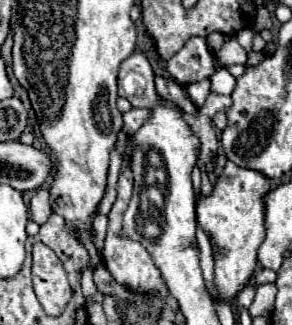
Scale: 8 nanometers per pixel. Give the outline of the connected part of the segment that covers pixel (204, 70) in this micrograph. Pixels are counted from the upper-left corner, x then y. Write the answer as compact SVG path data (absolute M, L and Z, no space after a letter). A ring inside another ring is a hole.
M191 37L185 45L167 61L167 71L175 81L195 83L213 75L213 53L207 49L205 37Z

